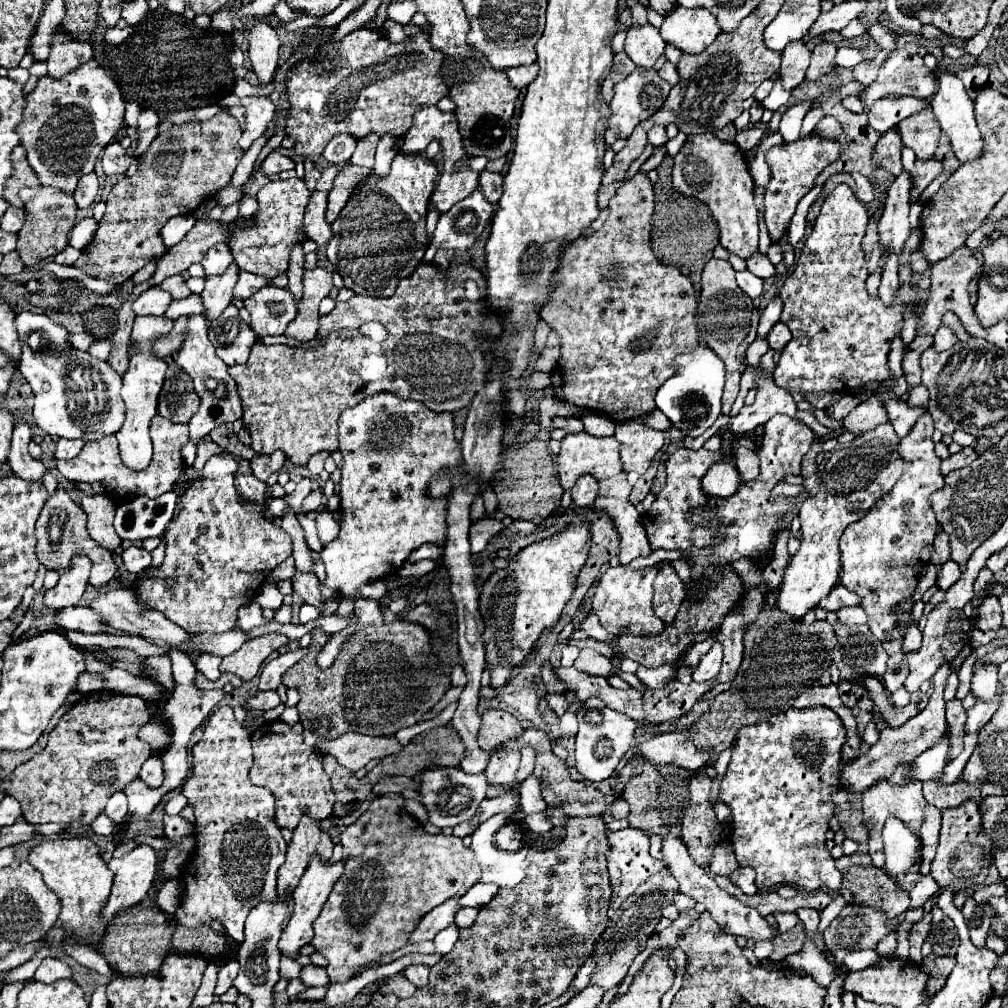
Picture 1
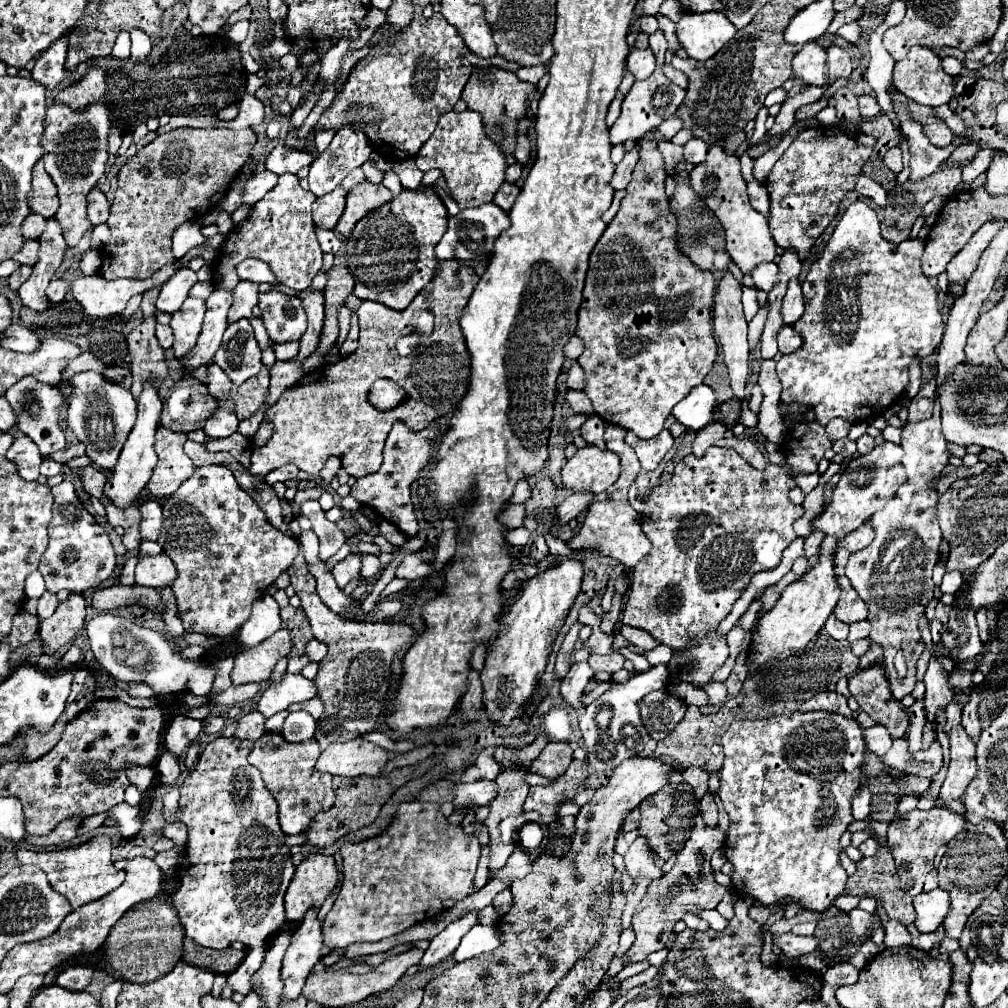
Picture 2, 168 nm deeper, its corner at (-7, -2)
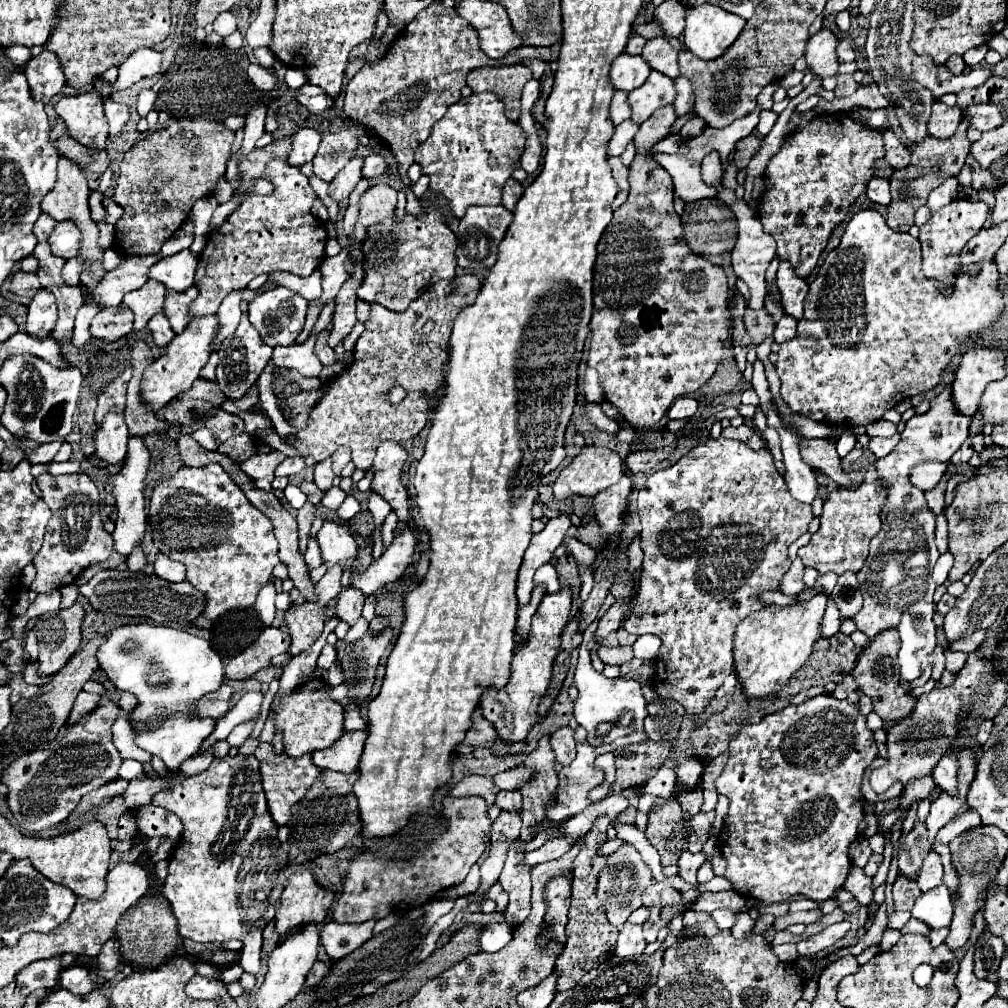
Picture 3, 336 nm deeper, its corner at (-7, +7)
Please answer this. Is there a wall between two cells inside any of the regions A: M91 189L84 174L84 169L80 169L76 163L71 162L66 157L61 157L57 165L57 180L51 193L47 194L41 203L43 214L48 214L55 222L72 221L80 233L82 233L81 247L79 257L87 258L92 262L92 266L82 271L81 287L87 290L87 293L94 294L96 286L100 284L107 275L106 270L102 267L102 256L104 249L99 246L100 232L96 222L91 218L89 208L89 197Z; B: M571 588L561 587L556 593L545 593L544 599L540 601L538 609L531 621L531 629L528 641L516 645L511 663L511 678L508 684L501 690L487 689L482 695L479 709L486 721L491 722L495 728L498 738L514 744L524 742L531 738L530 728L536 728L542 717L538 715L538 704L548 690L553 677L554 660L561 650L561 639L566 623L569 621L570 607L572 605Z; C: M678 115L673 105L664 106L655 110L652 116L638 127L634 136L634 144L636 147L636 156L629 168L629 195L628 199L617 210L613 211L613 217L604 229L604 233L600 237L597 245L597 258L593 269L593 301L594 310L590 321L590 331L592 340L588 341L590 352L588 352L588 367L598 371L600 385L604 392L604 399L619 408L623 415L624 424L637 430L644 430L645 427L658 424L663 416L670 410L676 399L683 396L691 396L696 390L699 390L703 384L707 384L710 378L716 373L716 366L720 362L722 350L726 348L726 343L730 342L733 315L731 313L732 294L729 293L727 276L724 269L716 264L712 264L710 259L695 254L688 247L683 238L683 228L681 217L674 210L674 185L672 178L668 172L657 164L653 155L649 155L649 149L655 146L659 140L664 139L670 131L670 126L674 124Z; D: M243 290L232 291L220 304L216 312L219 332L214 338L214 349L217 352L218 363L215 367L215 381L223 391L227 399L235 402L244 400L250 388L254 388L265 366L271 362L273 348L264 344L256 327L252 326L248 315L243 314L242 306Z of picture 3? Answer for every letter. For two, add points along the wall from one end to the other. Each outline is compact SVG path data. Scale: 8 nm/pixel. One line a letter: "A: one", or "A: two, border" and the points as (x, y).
A: one
B: one
C: one
D: two, border (243, 314), (234, 331), (219, 344), (217, 349)

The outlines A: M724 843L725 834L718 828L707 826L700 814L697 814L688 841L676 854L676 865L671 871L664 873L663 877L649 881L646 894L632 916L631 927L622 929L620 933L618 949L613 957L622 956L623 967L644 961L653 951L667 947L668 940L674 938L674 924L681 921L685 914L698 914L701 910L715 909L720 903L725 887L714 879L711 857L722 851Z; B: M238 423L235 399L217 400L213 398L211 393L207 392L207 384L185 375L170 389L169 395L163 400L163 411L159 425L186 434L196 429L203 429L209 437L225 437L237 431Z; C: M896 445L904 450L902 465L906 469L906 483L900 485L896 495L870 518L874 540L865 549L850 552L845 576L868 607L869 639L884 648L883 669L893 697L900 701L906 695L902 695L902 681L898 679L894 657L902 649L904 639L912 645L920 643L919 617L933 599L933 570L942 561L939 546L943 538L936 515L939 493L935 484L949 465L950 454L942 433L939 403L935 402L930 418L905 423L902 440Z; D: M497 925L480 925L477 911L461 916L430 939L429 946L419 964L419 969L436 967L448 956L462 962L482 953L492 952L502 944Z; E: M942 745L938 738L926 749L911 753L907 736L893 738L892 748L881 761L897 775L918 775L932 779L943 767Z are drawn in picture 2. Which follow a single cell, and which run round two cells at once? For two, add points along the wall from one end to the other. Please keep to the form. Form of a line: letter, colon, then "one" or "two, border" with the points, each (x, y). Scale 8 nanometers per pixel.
A: two, border (631, 927), (635, 934), (634, 938), (631, 945), (622, 955)
B: two, border (217, 400), (214, 408), (206, 415), (203, 428)
C: one
D: two, border (478, 924), (476, 923), (459, 941), (453, 951), (453, 955)
E: one

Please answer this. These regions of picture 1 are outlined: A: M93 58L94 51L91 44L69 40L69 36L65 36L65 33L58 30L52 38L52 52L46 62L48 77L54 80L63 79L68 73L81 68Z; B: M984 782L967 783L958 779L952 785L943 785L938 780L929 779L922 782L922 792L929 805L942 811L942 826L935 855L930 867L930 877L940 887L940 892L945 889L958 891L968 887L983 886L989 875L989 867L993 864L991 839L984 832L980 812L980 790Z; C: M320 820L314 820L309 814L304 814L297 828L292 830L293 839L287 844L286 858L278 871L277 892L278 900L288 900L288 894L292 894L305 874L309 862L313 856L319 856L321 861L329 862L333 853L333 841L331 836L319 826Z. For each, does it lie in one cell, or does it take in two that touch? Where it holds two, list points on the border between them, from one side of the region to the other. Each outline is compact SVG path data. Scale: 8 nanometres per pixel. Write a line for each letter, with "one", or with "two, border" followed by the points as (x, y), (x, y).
A: one
B: two, border (979, 804), (969, 799), (959, 806), (945, 808), (942, 811)
C: one

